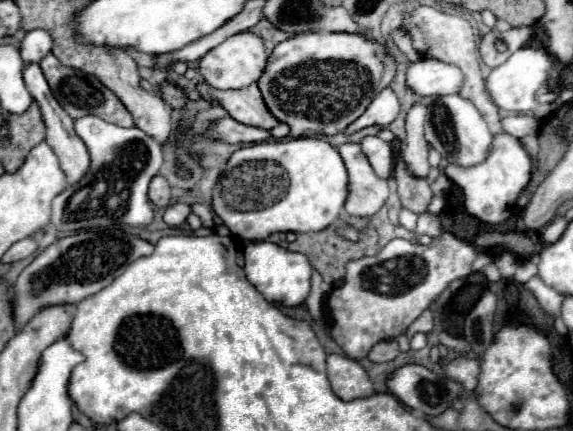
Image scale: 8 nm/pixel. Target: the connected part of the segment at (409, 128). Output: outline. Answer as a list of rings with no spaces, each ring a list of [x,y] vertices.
[[[416,103],[406,115],[406,141],[402,145],[402,161],[406,163],[410,175],[426,179],[430,171],[428,163],[428,143],[424,139],[424,117],[426,105]]]

